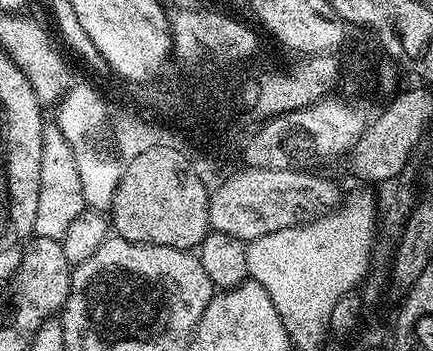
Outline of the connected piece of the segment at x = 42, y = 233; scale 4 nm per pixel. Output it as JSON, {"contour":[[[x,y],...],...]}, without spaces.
{"contour":[[[49,119],[44,122],[41,139],[41,186],[38,188],[34,234],[41,238],[62,240],[73,219],[86,210],[84,191],[72,148],[56,120]]]}

